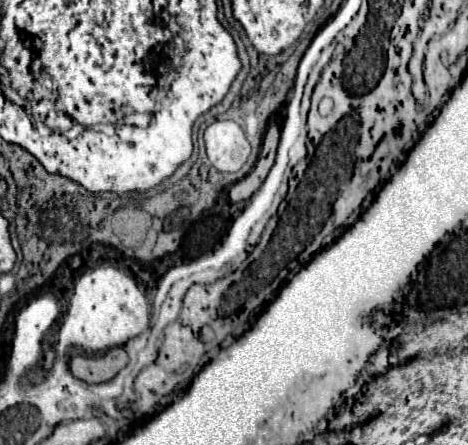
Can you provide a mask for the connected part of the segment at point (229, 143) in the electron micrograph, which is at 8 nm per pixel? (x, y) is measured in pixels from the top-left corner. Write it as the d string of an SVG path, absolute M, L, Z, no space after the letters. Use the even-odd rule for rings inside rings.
M233 120L213 122L205 130L207 158L219 172L237 172L249 158L251 146L243 128Z

